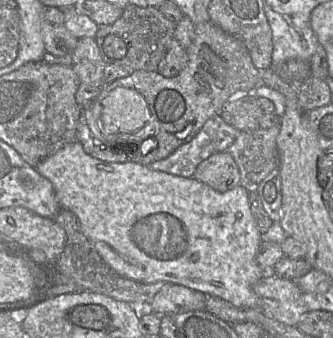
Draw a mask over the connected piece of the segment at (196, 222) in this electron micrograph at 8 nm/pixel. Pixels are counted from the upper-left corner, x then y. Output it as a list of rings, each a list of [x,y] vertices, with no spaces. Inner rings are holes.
[[[77,140],[65,145],[51,156],[40,161],[35,166],[35,169],[52,183],[57,201],[62,210],[68,210],[78,218],[83,234],[93,244],[103,260],[119,274],[142,283],[170,282],[179,284],[204,294],[222,298],[239,308],[259,308],[259,298],[254,287],[267,274],[263,272],[256,261],[256,255],[262,243],[262,234],[258,230],[251,214],[248,200],[249,192],[243,186],[238,185],[229,191],[218,192],[196,180],[193,176],[190,178],[176,176],[132,162],[105,162],[88,155],[82,144]]]

